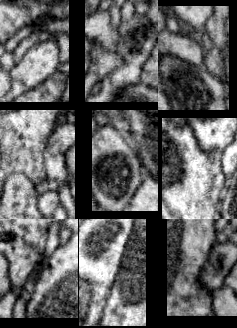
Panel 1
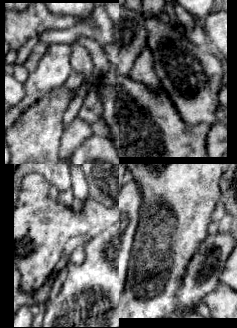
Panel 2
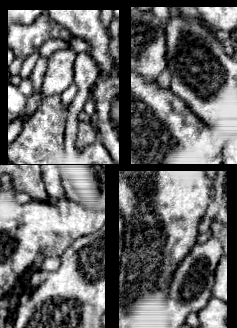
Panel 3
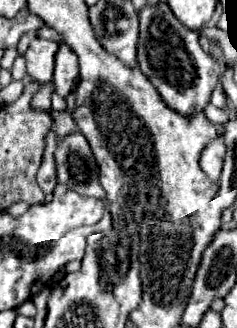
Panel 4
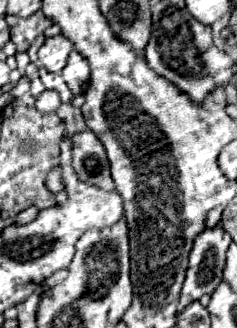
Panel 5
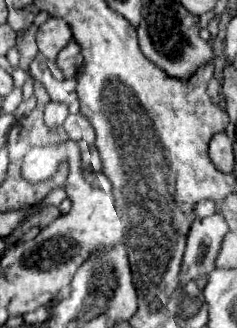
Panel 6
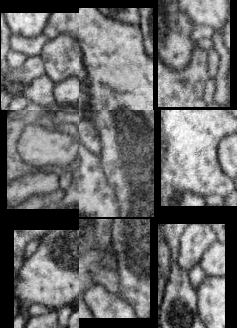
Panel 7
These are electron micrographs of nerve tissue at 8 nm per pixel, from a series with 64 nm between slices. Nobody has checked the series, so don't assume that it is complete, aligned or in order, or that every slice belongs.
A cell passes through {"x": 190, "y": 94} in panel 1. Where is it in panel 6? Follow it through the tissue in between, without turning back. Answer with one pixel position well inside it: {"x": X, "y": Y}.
{"x": 169, "y": 36}

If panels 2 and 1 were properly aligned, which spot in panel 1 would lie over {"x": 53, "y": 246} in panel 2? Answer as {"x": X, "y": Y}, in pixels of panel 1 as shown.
{"x": 40, "y": 235}

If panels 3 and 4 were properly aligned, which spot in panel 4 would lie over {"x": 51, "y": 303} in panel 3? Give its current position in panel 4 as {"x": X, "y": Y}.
{"x": 78, "y": 298}

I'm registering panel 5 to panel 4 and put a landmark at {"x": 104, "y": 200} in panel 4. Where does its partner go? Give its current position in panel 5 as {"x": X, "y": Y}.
{"x": 122, "y": 196}

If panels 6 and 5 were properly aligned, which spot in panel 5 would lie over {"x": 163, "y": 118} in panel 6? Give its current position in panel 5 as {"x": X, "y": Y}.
{"x": 175, "y": 128}

